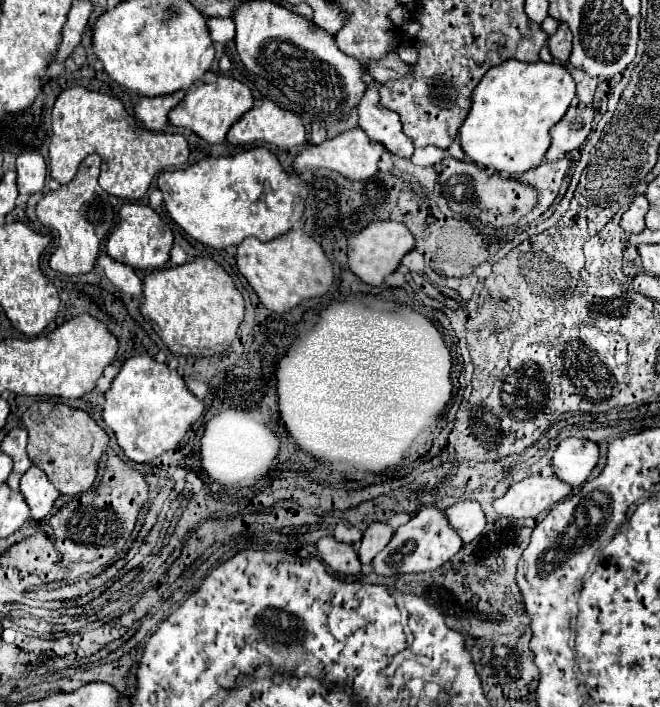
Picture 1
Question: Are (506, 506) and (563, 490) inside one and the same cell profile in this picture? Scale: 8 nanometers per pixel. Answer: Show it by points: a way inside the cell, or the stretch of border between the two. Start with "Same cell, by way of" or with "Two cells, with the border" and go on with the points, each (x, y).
Same cell, by way of (517, 500)

